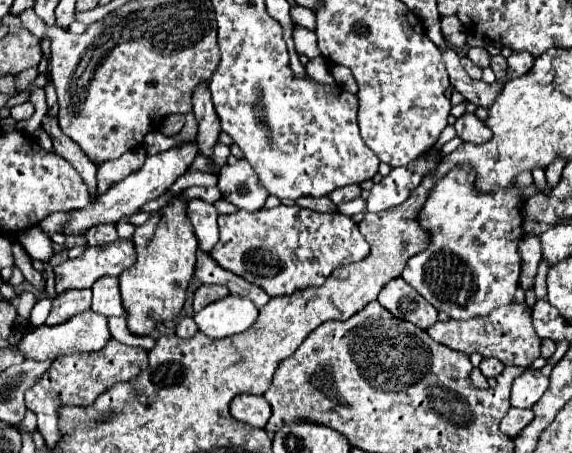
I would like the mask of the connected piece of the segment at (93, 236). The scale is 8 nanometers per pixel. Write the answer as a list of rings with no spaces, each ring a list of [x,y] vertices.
[[[97,224],[85,232],[85,238],[87,238],[89,246],[101,246],[101,244],[119,240],[115,224]]]

